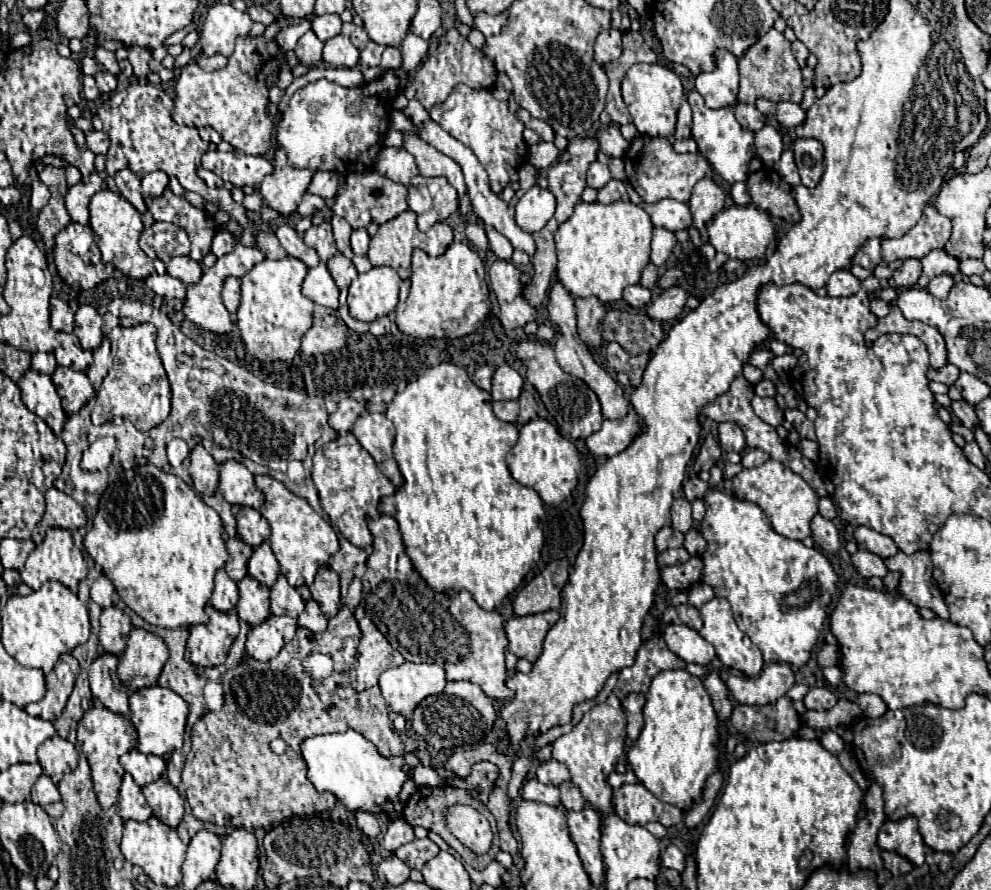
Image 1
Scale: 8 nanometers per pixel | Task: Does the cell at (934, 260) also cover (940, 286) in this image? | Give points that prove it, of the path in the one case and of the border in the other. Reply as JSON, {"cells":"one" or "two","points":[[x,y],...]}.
{"cells":"two","points":[[927,288],[929,281],[931,281],[931,279],[934,279],[935,277],[938,277],[939,275],[947,274],[956,277]]}

